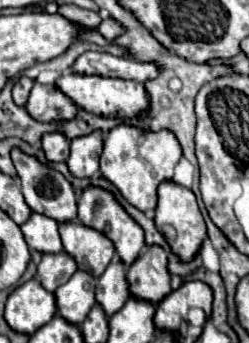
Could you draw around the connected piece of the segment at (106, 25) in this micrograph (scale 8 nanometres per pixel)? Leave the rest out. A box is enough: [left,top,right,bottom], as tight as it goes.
[98,17,124,41]

